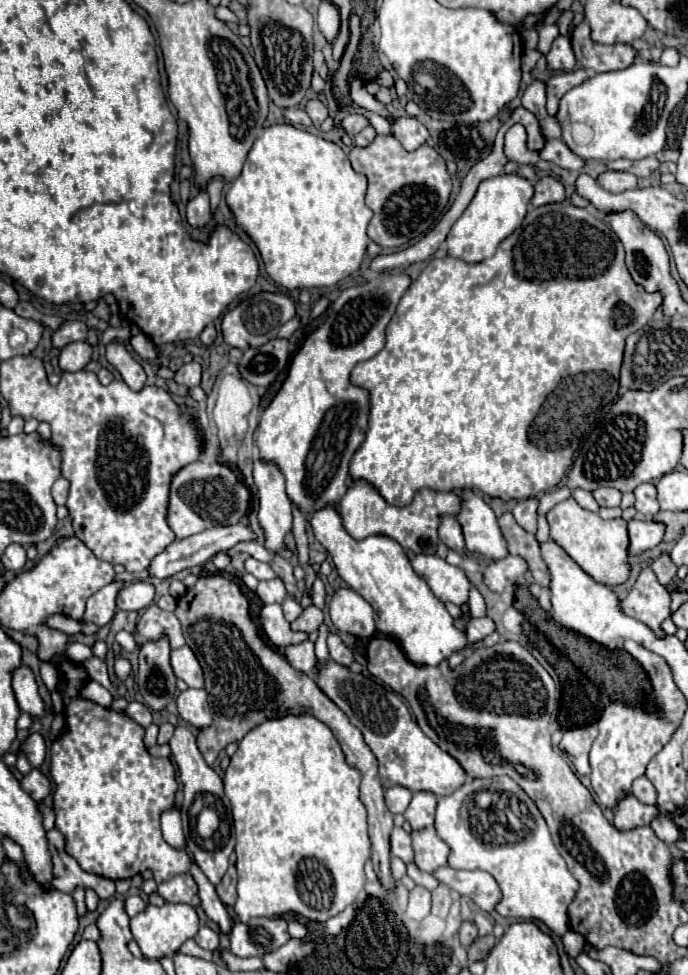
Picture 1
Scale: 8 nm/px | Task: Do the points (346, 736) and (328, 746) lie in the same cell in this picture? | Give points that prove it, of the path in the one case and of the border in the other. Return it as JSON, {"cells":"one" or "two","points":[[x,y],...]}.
{"cells":"two","points":[[309,712],[331,729],[333,736],[343,749],[347,764],[353,766],[361,774]]}

